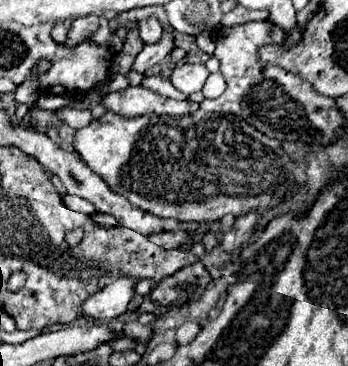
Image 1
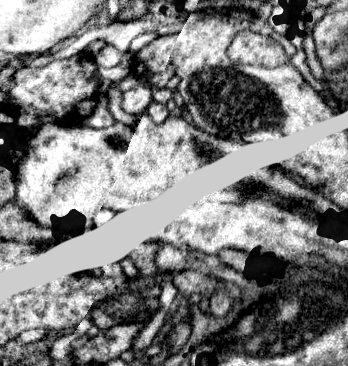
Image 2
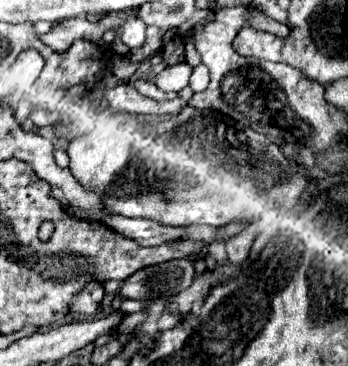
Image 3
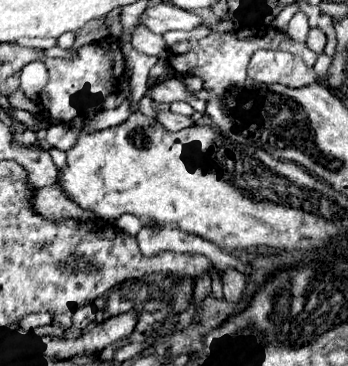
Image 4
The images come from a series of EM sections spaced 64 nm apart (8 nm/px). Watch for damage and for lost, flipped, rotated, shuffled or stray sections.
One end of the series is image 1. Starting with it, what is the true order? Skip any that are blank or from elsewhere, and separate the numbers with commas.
1, 3, 4, 2

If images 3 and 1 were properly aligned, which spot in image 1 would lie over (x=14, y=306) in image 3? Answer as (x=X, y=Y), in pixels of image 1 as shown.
(x=36, y=303)

